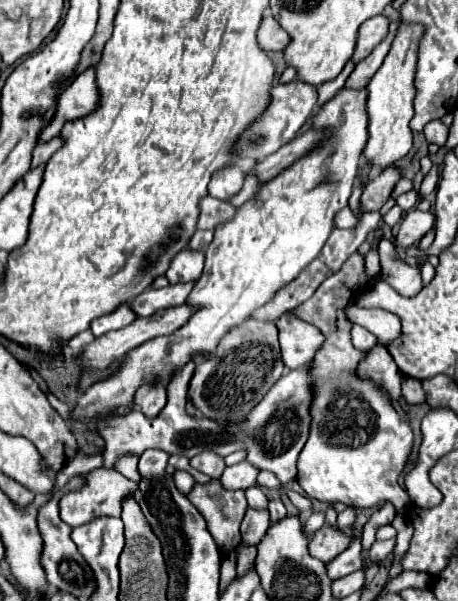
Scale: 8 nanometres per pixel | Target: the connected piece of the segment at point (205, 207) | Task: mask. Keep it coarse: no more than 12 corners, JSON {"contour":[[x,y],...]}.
{"contour":[[204,197],[198,229],[214,229],[234,215],[234,207]]}

